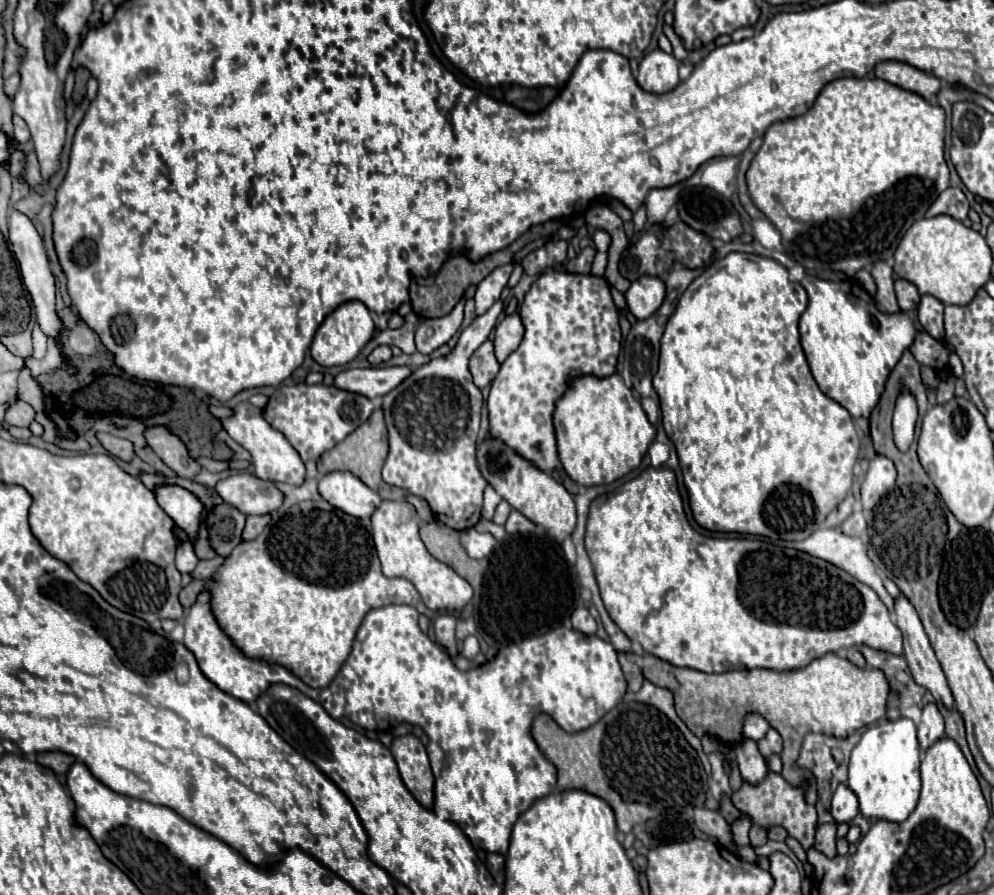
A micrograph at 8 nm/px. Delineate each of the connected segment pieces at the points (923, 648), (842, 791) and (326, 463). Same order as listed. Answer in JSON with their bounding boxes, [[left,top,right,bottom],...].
[[895,596,955,710],[831,784,859,824],[317,410,389,492]]

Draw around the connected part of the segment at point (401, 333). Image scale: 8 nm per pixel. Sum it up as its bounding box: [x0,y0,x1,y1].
[361,312,417,357]

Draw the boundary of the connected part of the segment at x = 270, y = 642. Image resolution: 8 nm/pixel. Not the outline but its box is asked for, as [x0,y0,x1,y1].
[179,500,421,688]

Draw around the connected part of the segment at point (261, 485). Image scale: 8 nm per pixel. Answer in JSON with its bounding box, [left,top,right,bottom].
[217,474,283,514]

